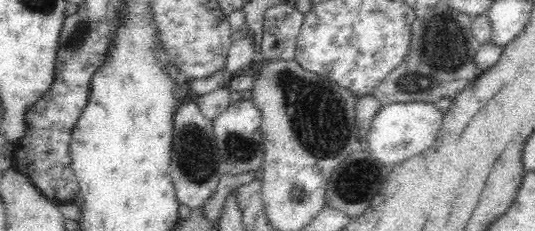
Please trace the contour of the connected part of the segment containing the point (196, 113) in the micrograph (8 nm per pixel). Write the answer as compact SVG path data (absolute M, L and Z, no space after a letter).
M182 103L175 111L175 136L170 175L179 204L191 210L203 208L205 202L216 194L220 178L226 174L226 164L218 153L214 122L203 117L197 103Z

